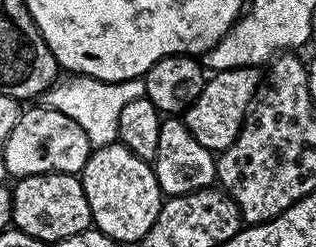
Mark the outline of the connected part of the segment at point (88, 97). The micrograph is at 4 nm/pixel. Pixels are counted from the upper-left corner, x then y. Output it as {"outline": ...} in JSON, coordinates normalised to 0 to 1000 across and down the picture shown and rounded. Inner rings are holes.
{"outline":[[[244,308],[222,328],[190,328],[142,372],[133,417],[171,449],[228,478],[266,526],[288,599],[326,595],[370,567],[383,445],[408,409],[453,397],[462,336],[449,320],[411,320],[405,332],[329,332],[313,320]]]}

